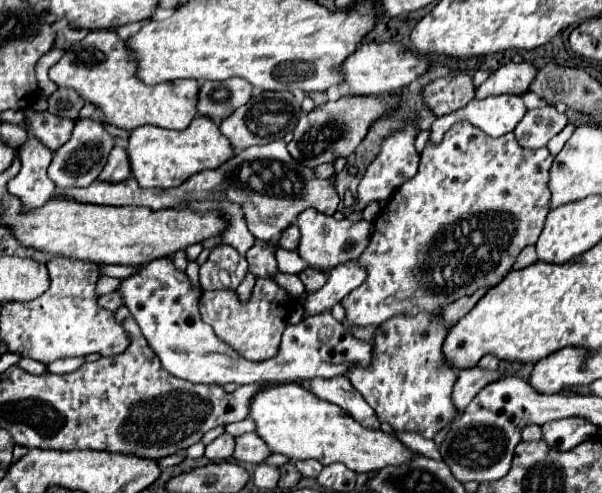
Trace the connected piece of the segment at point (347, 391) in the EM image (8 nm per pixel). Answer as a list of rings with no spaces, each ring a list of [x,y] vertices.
[[[333,377],[333,379],[311,379],[311,381],[295,381],[301,383],[307,391],[313,391],[319,399],[325,399],[329,403],[339,405],[349,415],[353,415],[355,421],[359,421],[363,427],[379,429],[379,419],[371,411],[371,407],[365,403],[361,393],[351,385],[347,377]]]

